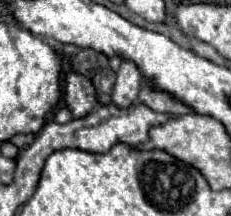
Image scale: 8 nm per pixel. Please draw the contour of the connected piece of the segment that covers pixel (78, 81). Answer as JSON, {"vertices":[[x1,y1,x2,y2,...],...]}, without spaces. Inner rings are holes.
{"vertices":[[68,74,66,86,64,86,64,100,68,110,74,118,84,118,88,112,92,112,96,98,94,98,94,86,88,78,80,74]]}

